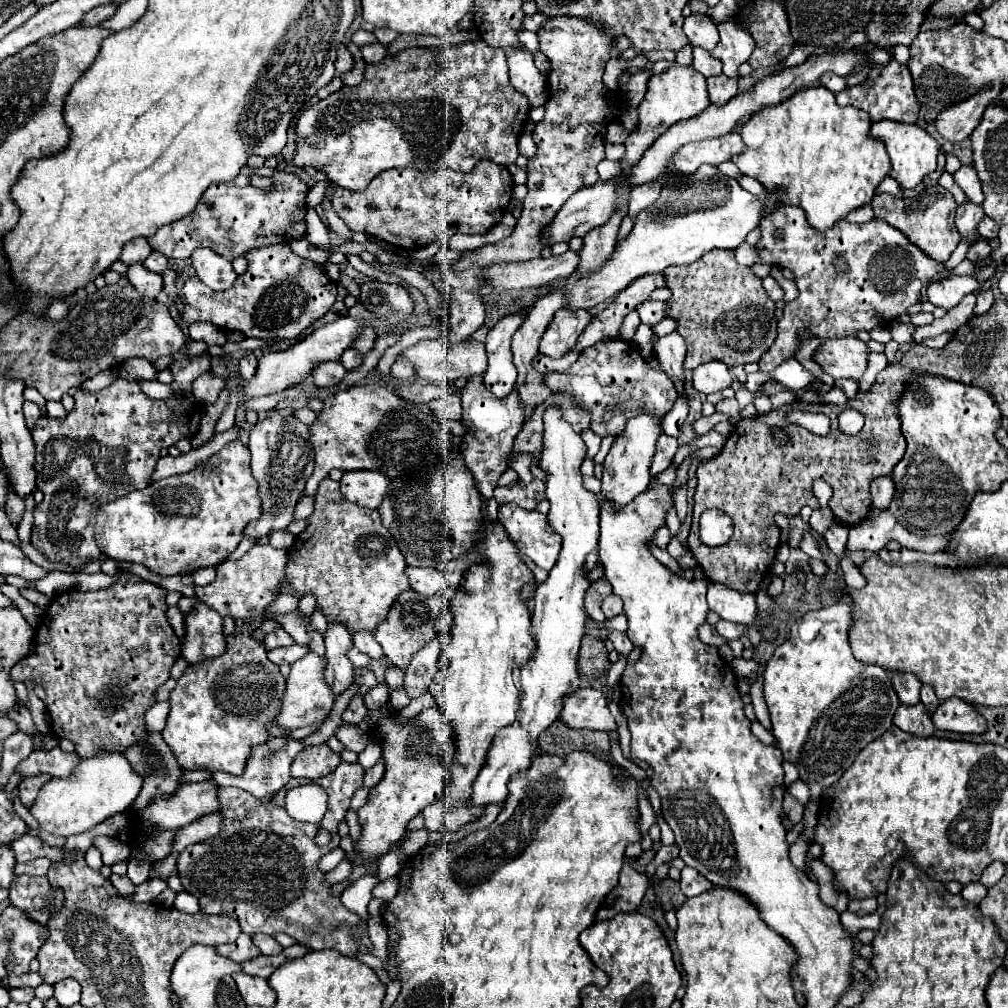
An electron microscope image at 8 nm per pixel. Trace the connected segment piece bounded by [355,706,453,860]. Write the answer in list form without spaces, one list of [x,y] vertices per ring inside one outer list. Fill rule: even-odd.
[[[435,706],[423,710],[407,724],[397,724],[395,716],[383,718],[375,736],[383,748],[385,776],[377,786],[371,788],[365,806],[357,810],[361,836],[355,842],[355,852],[363,860],[379,860],[383,854],[387,854],[407,832],[407,822],[425,806],[443,796],[449,774],[441,764],[441,756],[443,752],[453,750],[451,730],[447,728],[443,714],[439,714]]]

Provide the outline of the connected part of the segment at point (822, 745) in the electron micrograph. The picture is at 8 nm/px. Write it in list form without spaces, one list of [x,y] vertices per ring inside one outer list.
[[[843,596],[833,606],[811,612],[823,622],[813,642],[803,642],[797,636],[797,626],[793,626],[789,640],[775,648],[763,674],[765,700],[773,722],[771,732],[783,758],[795,764],[799,778],[809,784],[815,802],[819,792],[827,788],[825,776],[841,778],[857,754],[893,726],[893,714],[901,704],[889,674],[879,666],[855,660],[851,654],[851,604],[853,600]]]

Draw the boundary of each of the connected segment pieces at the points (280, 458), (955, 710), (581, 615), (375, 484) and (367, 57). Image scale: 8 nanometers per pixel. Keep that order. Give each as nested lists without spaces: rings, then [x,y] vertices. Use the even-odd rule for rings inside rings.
[[[291,406],[273,408],[267,412],[267,418],[263,422],[257,422],[253,426],[249,434],[249,450],[253,456],[251,468],[255,478],[259,480],[263,514],[243,530],[243,536],[257,542],[259,538],[271,536],[275,530],[283,530],[293,520],[295,504],[301,498],[305,480],[313,472],[313,446],[309,438],[309,426],[301,424],[295,418],[295,410]]]
[[[949,698],[931,716],[935,728],[957,734],[983,734],[987,732],[985,718],[967,702]]]
[[[549,406],[543,412],[543,450],[539,454],[539,468],[547,474],[545,480],[545,496],[551,504],[547,520],[549,526],[561,534],[563,548],[555,568],[549,572],[549,578],[539,584],[539,590],[533,598],[533,616],[531,616],[531,636],[537,644],[531,660],[513,670],[513,680],[519,690],[521,708],[513,724],[499,730],[493,738],[493,746],[487,754],[487,764],[479,772],[471,804],[497,804],[507,796],[507,782],[511,774],[527,770],[531,764],[531,756],[537,750],[537,736],[559,718],[563,708],[563,698],[581,688],[581,678],[577,672],[577,656],[581,638],[585,634],[585,610],[583,598],[587,588],[591,586],[583,572],[585,556],[597,550],[599,538],[599,500],[593,492],[583,488],[583,476],[579,472],[587,446],[581,436],[571,428],[571,424],[563,418],[557,406]]]
[[[355,470],[345,472],[339,484],[349,502],[375,510],[387,492],[389,478],[381,470]]]
[[[373,42],[373,44],[363,46],[361,54],[363,54],[363,60],[367,64],[377,64],[377,62],[381,62],[387,56],[387,46],[383,46],[381,42]]]

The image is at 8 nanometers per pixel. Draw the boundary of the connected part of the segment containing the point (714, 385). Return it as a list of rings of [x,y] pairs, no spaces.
[[[707,362],[693,370],[693,388],[701,394],[721,392],[729,386],[731,386],[731,374],[723,362]]]

